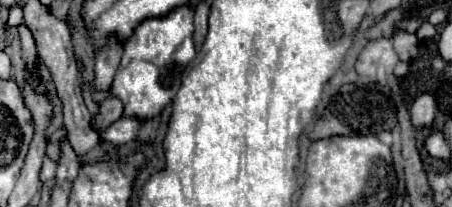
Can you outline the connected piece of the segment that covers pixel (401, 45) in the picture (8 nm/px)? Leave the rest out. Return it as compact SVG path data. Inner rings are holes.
M397 31L395 37L393 37L393 47L399 55L401 61L411 61L417 57L417 37L411 35L411 33L405 33L405 31Z

